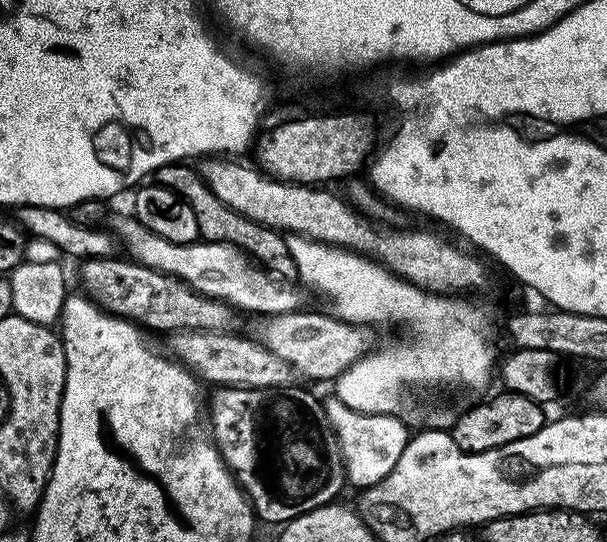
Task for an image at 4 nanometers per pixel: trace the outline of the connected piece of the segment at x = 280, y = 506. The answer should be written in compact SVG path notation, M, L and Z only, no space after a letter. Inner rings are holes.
M220 386L215 389L216 393L212 396L212 428L210 424L210 434L214 439L217 448L220 449L220 455L223 456L225 464L228 465L229 472L236 478L237 484L248 498L249 504L252 505L253 513L257 517L260 516L268 524L277 524L283 526L292 519L298 518L300 515L306 514L308 511L314 510L316 507L322 507L324 504L333 503L337 499L336 496L343 488L346 488L346 477L344 474L344 459L340 456L340 447L336 441L336 435L332 429L332 424L328 420L328 413L323 403L316 401L316 396L312 392L307 392L304 388L285 387L285 392L278 392L275 387L241 387L241 386ZM256 452L280 452L280 456L268 456L265 460L259 460Z

